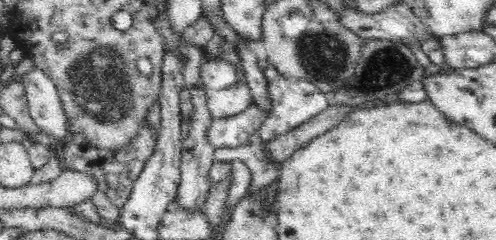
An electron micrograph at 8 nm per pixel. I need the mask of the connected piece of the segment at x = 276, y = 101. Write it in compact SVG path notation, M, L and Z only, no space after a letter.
M279 74L275 78L268 78L265 84L267 84L272 103L272 112L263 119L258 128L261 141L267 141L277 134L288 132L300 124L304 124L329 106L329 95L322 91L314 81L308 80L306 77Z

